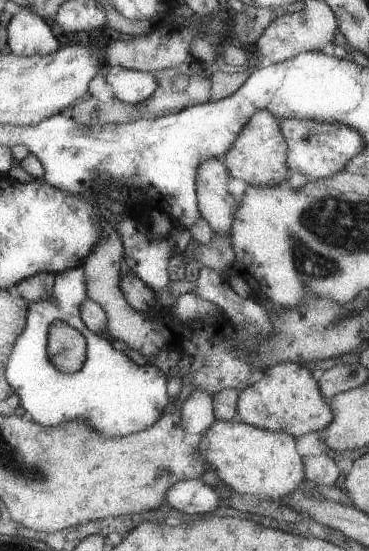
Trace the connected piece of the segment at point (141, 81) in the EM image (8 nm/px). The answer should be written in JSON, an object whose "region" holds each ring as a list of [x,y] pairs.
{"region":[[[119,66],[111,67],[105,75],[113,98],[126,104],[138,104],[147,99],[157,87],[153,73],[130,70]]]}

